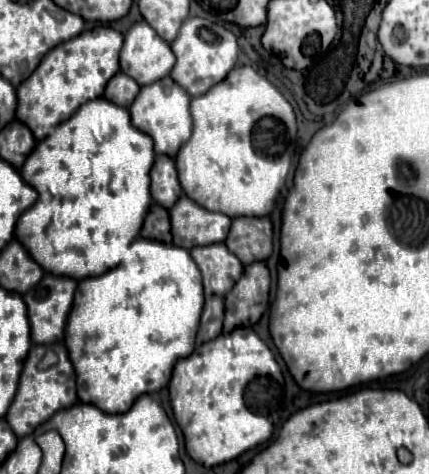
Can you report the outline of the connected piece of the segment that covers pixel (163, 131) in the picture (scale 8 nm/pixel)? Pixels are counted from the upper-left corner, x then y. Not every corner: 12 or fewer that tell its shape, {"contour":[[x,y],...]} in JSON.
{"contour":[[173,80],[143,86],[129,112],[155,152],[191,136],[191,96]]}

